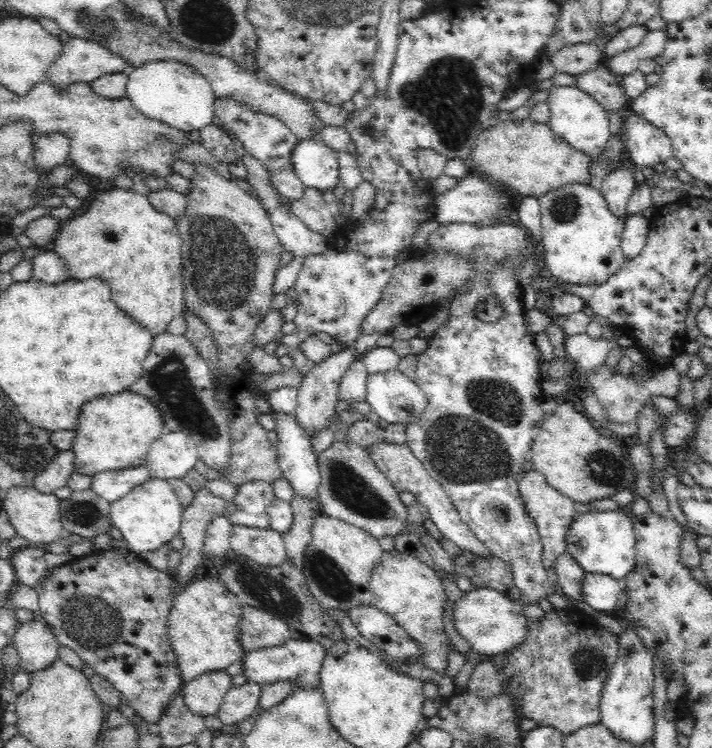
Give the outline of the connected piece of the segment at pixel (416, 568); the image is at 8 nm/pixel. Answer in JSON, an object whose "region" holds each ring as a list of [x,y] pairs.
{"region":[[[393,549],[391,551],[384,551],[378,564],[374,565],[369,587],[373,594],[372,605],[378,610],[388,613],[401,628],[405,629],[405,633],[412,640],[420,644],[421,650],[423,650],[420,660],[424,665],[432,668],[440,676],[444,676],[446,675],[446,670],[448,670],[447,660],[449,651],[447,644],[450,641],[444,632],[442,624],[442,605],[443,600],[447,596],[444,594],[444,587],[442,587],[441,581],[442,578],[438,575],[438,570],[422,563],[414,555]]]}

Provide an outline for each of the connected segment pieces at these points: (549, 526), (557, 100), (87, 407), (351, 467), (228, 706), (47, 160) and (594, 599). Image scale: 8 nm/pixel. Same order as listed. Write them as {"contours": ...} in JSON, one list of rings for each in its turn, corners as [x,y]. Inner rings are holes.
{"contours":[[[[536,472],[526,473],[518,482],[519,494],[526,506],[527,514],[530,515],[532,522],[535,522],[536,530],[539,533],[540,546],[542,546],[542,563],[548,571],[555,568],[557,558],[565,554],[566,536],[569,527],[572,526],[575,517],[576,504],[568,497],[563,496],[558,490],[548,486],[546,478]]],[[[576,85],[556,87],[553,86],[545,94],[549,106],[549,119],[547,124],[556,136],[564,139],[580,153],[588,154],[594,162],[600,160],[606,141],[611,136],[609,129],[609,113],[596,102],[588,93],[580,90]]],[[[130,390],[84,404],[69,448],[74,453],[73,472],[91,477],[101,472],[144,465],[147,450],[164,432],[163,426],[163,416],[154,403]]],[[[352,440],[332,441],[319,455],[317,463],[321,476],[318,502],[321,514],[360,527],[377,539],[395,537],[404,528],[407,508],[402,505],[399,494],[388,483],[387,477],[372,464],[362,446]]],[[[252,681],[243,686],[232,686],[213,715],[224,725],[244,720],[258,707],[260,689],[261,686]]],[[[44,133],[35,139],[33,164],[40,172],[53,170],[66,163],[69,148],[69,140],[64,133]]],[[[585,573],[580,594],[588,606],[598,612],[610,612],[618,608],[622,581],[606,574]]]]}

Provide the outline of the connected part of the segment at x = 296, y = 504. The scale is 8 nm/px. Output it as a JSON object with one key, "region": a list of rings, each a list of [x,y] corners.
{"region":[[[294,497],[291,501],[293,519],[290,528],[283,532],[283,545],[287,551],[287,561],[296,570],[304,570],[304,552],[311,539],[311,528],[318,510],[313,510],[313,504],[300,497]]]}

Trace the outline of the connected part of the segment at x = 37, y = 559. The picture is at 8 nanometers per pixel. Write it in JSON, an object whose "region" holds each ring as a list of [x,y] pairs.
{"region":[[[52,543],[45,547],[27,546],[14,551],[9,560],[14,567],[16,581],[34,589],[47,570],[44,561],[46,552],[59,554],[65,552],[65,548],[59,543]]]}

